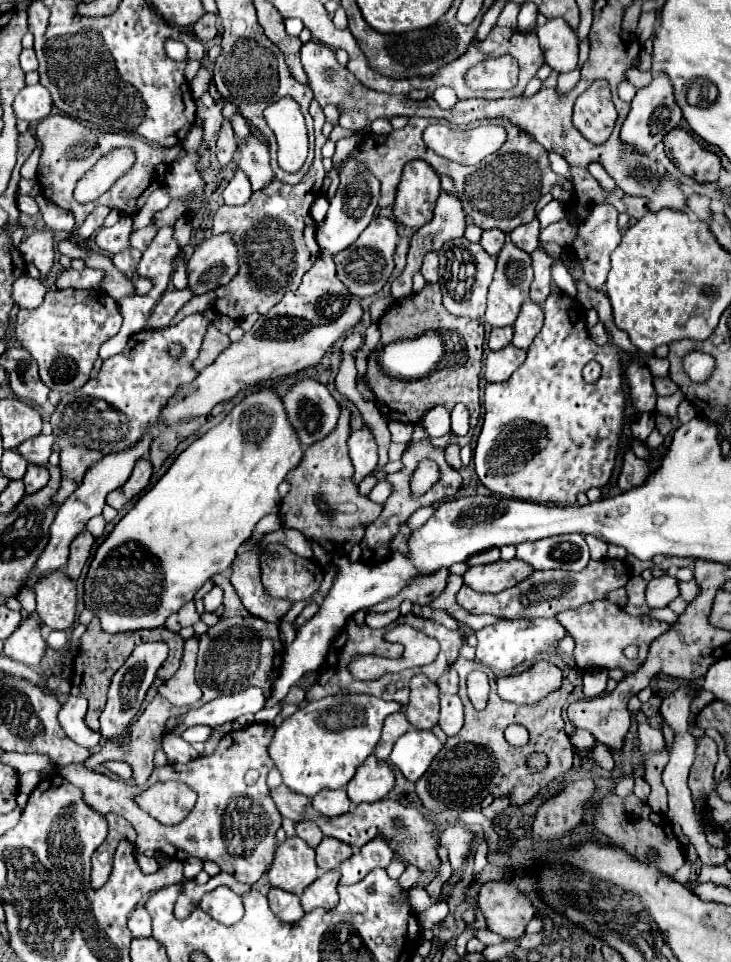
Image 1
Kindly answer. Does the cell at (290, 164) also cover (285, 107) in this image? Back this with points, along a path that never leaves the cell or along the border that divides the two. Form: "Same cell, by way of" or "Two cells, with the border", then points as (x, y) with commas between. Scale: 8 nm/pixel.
Same cell, by way of (290, 136)

